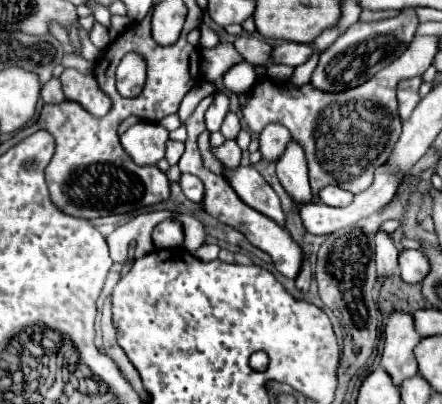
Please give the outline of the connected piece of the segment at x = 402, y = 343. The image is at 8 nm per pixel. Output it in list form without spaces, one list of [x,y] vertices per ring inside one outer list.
[[[394,312],[386,324],[386,344],[380,366],[388,372],[394,386],[400,386],[404,380],[418,374],[412,350],[420,342],[420,336],[414,330],[412,322],[414,320],[410,314]]]

